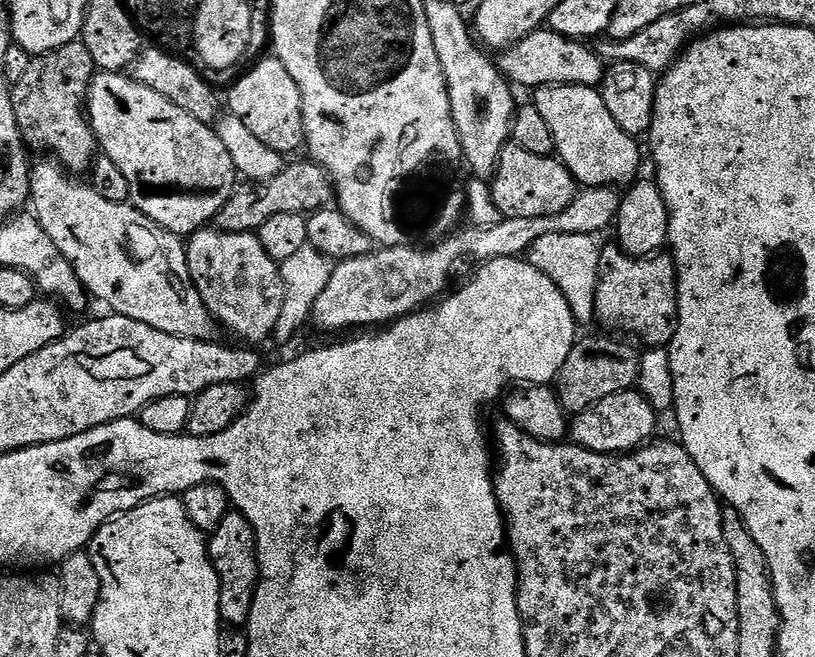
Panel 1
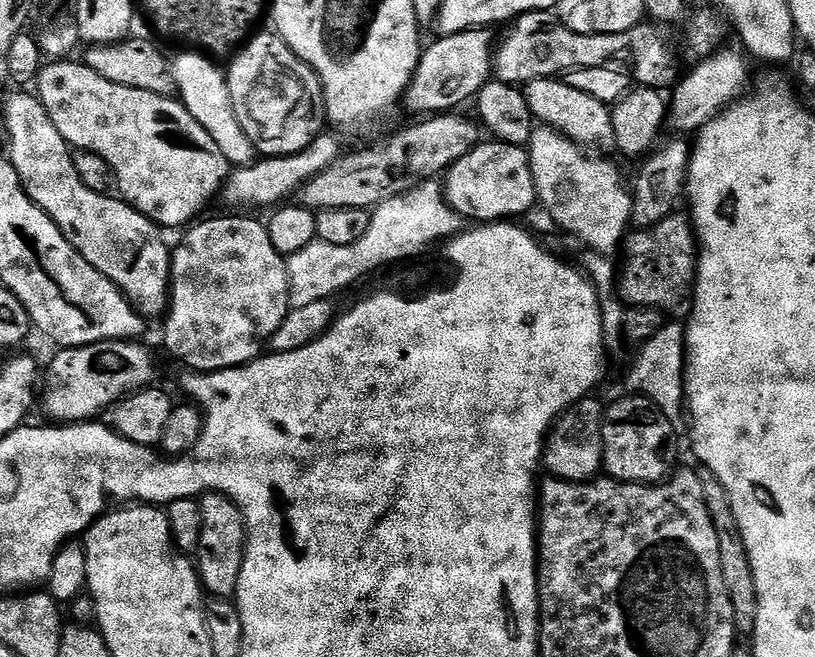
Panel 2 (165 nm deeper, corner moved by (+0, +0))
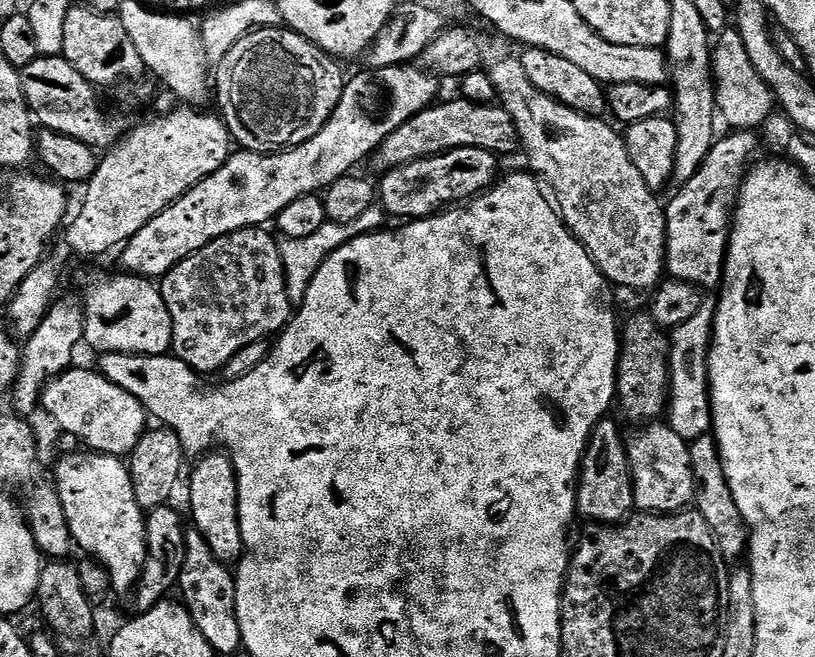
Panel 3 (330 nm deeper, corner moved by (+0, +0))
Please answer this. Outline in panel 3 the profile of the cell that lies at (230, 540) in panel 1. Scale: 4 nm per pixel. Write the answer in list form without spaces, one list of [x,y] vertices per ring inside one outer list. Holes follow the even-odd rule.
[[[213,450],[195,461],[192,481],[188,484],[188,496],[192,499],[192,520],[195,531],[206,538],[206,546],[214,550],[214,558],[232,566],[244,555],[242,530],[240,529],[240,495],[236,481],[236,468],[232,457],[220,450]]]

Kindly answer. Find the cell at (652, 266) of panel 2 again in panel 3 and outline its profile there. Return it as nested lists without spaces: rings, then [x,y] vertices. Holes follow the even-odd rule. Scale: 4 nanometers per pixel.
[[[732,130],[728,132],[729,136],[721,135],[717,139],[715,146],[710,150],[710,154],[706,158],[706,162],[702,162],[702,166],[698,166],[698,174],[694,174],[694,178],[690,178],[690,182],[686,182],[679,189],[680,192],[672,201],[667,201],[664,217],[666,218],[666,250],[664,251],[664,267],[667,275],[674,280],[681,280],[687,284],[694,284],[701,290],[719,289],[724,278],[724,259],[728,253],[728,235],[732,232],[732,214],[736,207],[736,197],[740,194],[740,185],[744,183],[745,176],[748,175],[750,165],[757,159],[756,151],[760,148],[760,140],[756,137],[755,131],[737,131]]]

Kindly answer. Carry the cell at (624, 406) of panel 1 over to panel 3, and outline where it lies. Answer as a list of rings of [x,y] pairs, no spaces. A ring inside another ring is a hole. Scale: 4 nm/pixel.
[[[649,422],[627,437],[628,465],[632,468],[632,493],[636,508],[644,514],[685,511],[696,499],[694,470],[690,466],[689,441],[678,438],[666,422]]]

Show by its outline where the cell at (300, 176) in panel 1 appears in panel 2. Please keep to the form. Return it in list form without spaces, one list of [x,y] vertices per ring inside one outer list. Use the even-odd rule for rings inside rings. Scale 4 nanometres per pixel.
[[[432,114],[421,119],[424,120],[421,124],[412,124],[369,148],[345,151],[332,164],[305,181],[302,187],[304,207],[319,210],[350,206],[371,210],[384,200],[411,192],[422,180],[447,173],[448,167],[482,140],[482,128],[475,119],[467,120],[456,115],[460,114]]]

